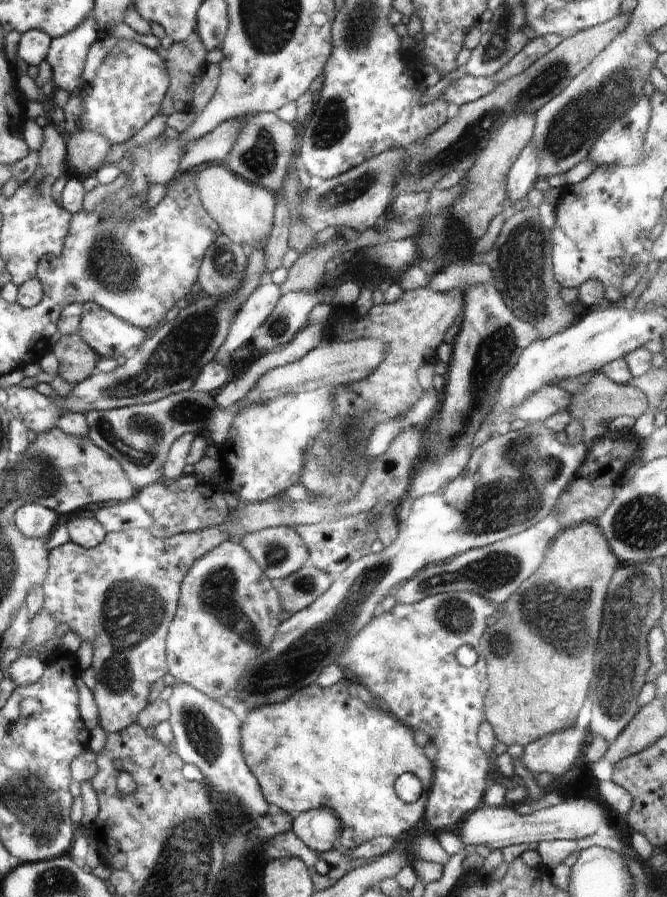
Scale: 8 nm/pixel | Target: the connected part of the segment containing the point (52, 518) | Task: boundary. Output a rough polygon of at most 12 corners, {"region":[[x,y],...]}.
{"region":[[27,503],[15,524],[28,537],[48,540],[64,518],[54,508]]}

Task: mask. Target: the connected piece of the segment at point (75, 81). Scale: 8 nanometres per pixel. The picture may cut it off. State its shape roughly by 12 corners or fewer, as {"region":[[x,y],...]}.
{"region":[[93,15],[51,40],[46,59],[57,90],[72,94],[100,29]]}

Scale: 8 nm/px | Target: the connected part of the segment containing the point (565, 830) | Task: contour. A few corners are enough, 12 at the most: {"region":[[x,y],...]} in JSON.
{"region":[[572,799],[528,816],[482,805],[459,838],[493,850],[592,836],[605,811]]}

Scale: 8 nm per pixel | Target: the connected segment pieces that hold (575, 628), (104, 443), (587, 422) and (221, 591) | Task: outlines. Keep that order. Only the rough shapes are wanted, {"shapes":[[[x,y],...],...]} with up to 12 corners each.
{"shapes":[[[562,528],[480,650],[496,738],[569,730],[618,568]],[[181,391],[84,414],[137,492],[185,433],[227,438],[238,401]],[[602,372],[571,394],[569,413],[589,449],[606,436],[606,419],[638,419],[648,400]],[[240,544],[184,576],[167,672],[233,696],[282,622]]]}

